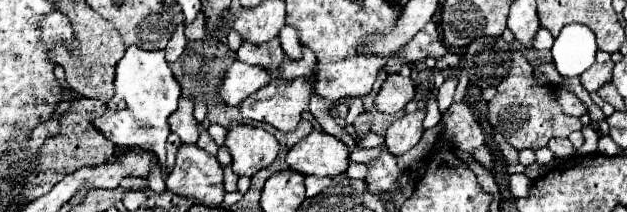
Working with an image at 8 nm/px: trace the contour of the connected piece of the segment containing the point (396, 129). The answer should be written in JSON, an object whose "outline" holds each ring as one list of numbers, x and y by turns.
{"outline":[[415,109,413,113,405,113,403,117,399,117,389,125,385,145,393,155,403,155,413,145,417,145,423,133,423,117,425,109]]}

